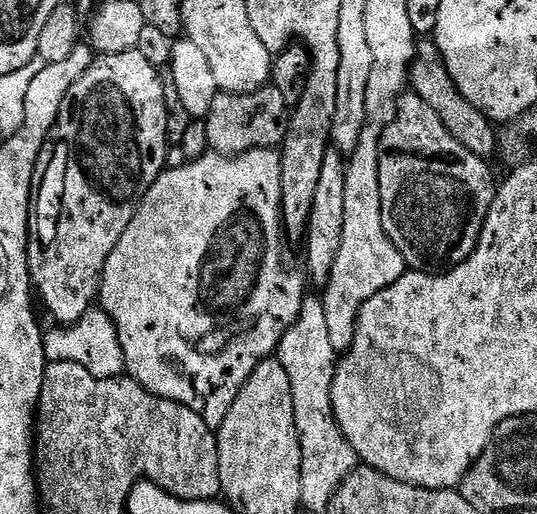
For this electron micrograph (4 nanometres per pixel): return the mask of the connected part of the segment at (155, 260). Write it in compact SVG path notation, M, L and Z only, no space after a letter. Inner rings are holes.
M259 148L253 152L243 152L241 156L209 154L197 160L188 160L181 168L169 167L144 195L139 210L130 226L126 228L126 234L122 236L118 246L114 248L114 254L110 254L106 262L104 281L100 284L98 304L106 315L115 321L120 330L131 379L138 381L148 392L156 396L186 405L190 410L197 412L213 430L219 429L224 423L226 414L230 414L230 408L234 406L242 386L246 386L250 374L254 374L258 363L257 357L271 357L279 349L284 329L291 327L300 317L306 299L303 282L284 269L284 252L280 249L282 185L273 170L279 169L281 157L281 153L275 148ZM263 320L272 328L256 328Z

